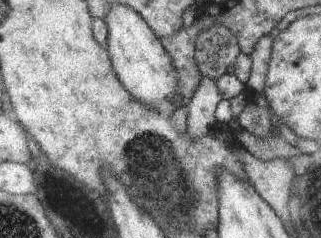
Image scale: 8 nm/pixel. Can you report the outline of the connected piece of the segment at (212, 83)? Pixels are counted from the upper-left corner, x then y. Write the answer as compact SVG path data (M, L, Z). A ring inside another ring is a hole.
M203 76L200 86L196 89L187 108L185 134L194 142L206 136L217 124L216 106L222 102L222 93L218 88L217 81Z

